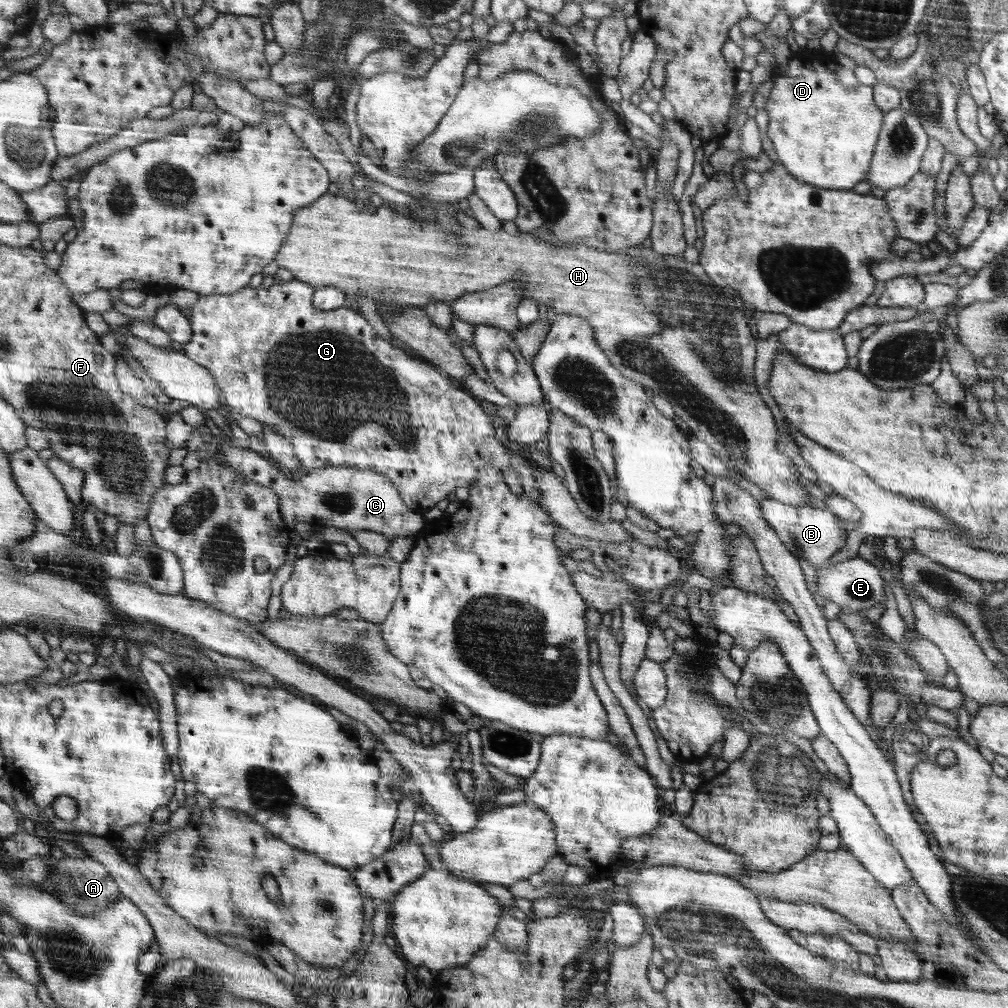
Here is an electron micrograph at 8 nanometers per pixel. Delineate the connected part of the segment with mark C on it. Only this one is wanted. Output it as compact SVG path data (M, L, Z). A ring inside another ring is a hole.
M228 439L221 445L227 464L237 468L248 480L253 480L270 490L277 490L280 512L284 522L294 530L309 525L322 524L346 531L374 531L388 538L409 536L417 533L425 523L423 515L410 510L394 484L388 478L354 466L330 466L306 472L298 481L272 465L266 457L250 449L238 448Z

